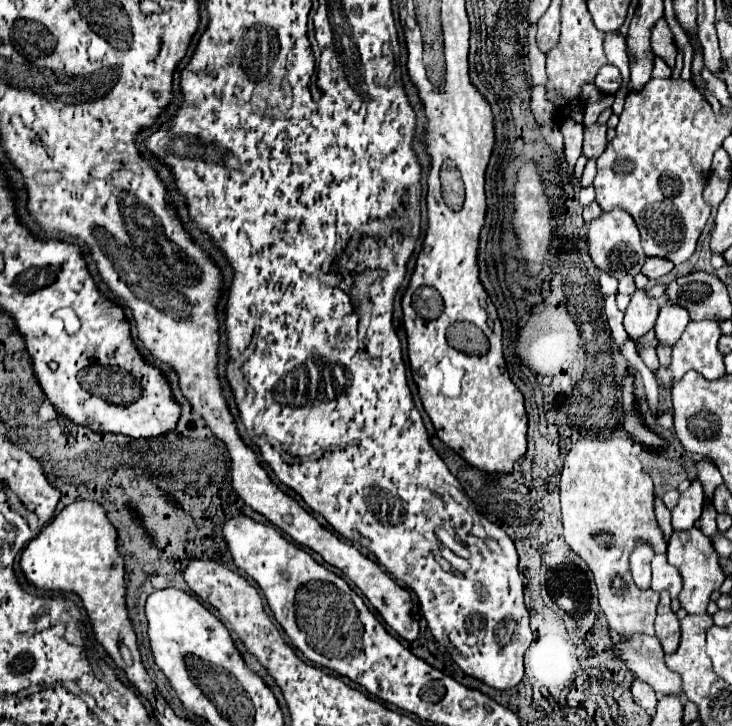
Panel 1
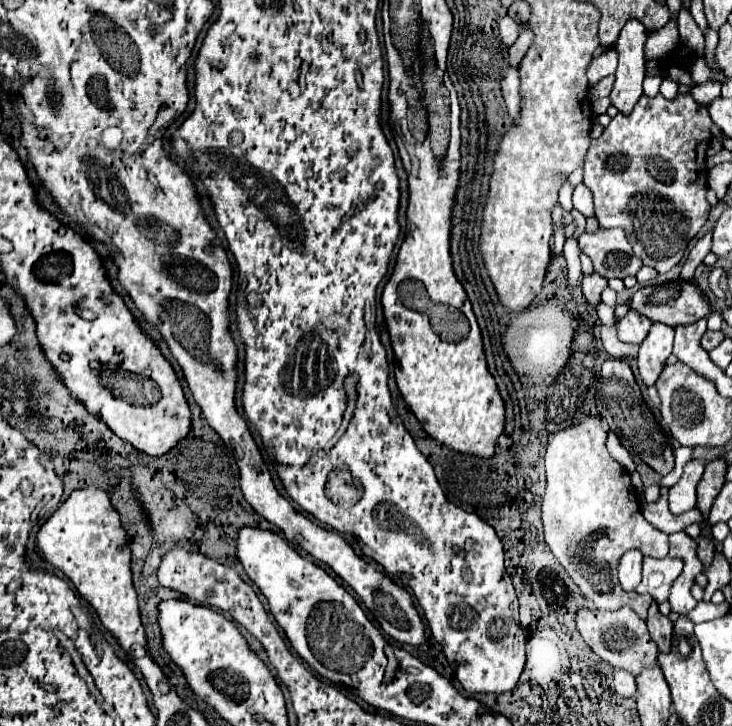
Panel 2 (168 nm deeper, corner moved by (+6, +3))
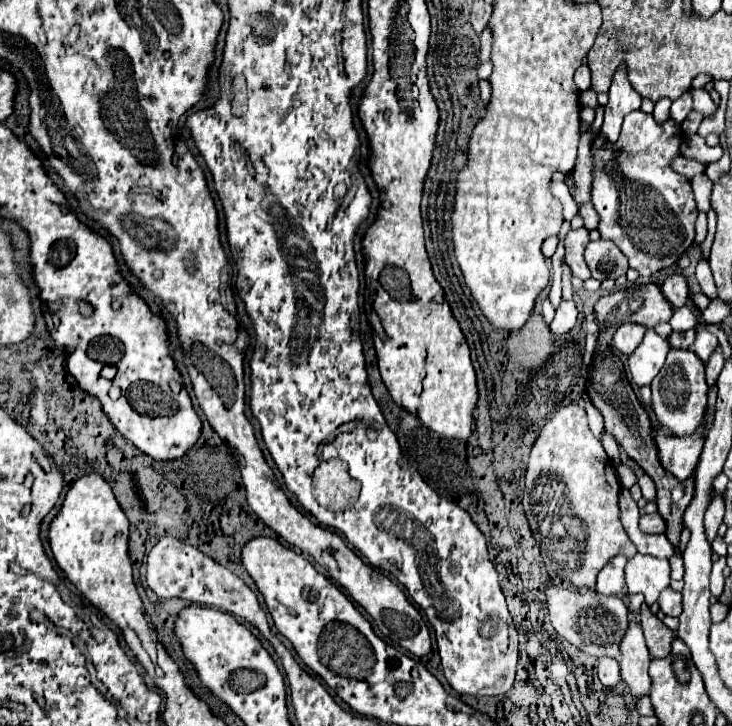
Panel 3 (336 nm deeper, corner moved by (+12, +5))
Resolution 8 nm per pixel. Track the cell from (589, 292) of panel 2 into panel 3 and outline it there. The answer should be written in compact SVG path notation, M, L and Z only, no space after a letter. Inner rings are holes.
M580 227L580 229L570 229L568 235L564 237L564 249L566 249L566 263L572 269L572 275L580 277L582 281L586 281L590 277L588 265L584 261L584 249L588 245L590 237L588 237L588 229Z

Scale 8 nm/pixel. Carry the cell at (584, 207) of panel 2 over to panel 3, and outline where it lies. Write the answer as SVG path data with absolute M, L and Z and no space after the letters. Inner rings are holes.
M586 203L586 205L582 205L580 207L580 213L582 213L582 217L584 217L584 227L588 229L588 231L592 231L592 229L596 229L598 227L598 215L596 215L596 209L592 207L592 203Z

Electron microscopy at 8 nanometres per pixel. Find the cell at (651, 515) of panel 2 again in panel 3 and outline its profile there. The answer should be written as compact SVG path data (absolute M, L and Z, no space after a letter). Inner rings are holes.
M650 513L650 515L640 517L640 531L642 533L664 533L664 529L666 529L664 519L658 513Z

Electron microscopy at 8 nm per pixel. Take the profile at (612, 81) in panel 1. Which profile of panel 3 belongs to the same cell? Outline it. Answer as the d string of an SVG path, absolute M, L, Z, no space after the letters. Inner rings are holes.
M580 65L580 67L576 69L574 81L576 81L576 87L578 87L580 91L590 89L590 69L588 69L588 65Z

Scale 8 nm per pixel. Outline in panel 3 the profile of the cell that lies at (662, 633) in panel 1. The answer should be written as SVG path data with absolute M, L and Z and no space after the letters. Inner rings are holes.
M644 603L640 609L640 625L644 629L644 639L652 657L666 657L672 647L674 631L670 631Z

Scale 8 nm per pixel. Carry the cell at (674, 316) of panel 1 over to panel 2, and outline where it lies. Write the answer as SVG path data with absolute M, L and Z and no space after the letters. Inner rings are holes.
M652 323L652 329L648 331L646 339L640 345L638 353L638 369L640 377L646 385L654 385L660 371L664 369L666 359L672 353L672 343L674 343L674 327L662 325L662 323Z

